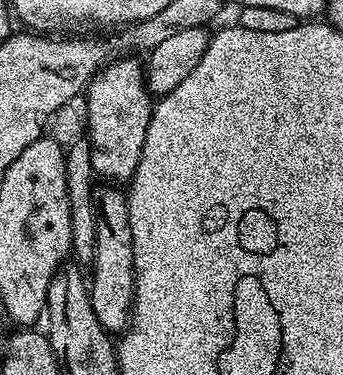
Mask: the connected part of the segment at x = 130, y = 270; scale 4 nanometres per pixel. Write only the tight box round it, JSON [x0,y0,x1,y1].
[90,185,136,333]

